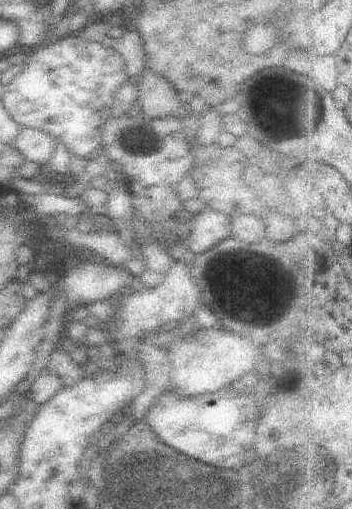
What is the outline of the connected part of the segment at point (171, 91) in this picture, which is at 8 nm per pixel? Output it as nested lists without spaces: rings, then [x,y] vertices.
[[[149,67],[145,69],[138,86],[141,95],[137,103],[141,103],[145,117],[163,119],[179,111],[181,101],[175,87],[169,81],[165,81],[165,77],[161,79],[161,75],[153,73]]]

